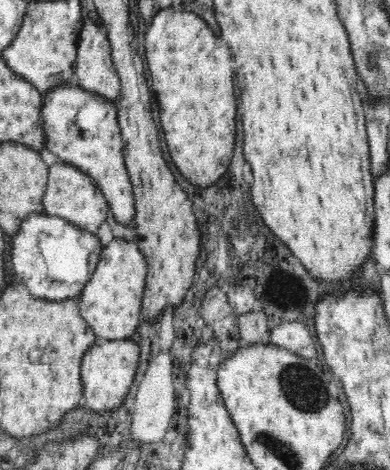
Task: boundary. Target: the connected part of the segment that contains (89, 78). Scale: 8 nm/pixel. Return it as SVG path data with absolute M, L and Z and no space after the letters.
M85 18L83 23L77 40L77 85L82 90L116 102L121 81L113 67L109 39L105 30L91 19Z

